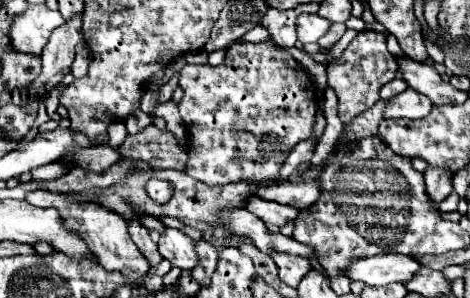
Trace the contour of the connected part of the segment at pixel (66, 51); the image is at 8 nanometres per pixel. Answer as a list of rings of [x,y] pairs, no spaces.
[[[74,16],[60,26],[60,30],[52,32],[48,46],[42,50],[42,74],[30,86],[30,94],[44,94],[44,86],[48,78],[66,70],[74,62],[74,48],[82,40],[82,16]]]

